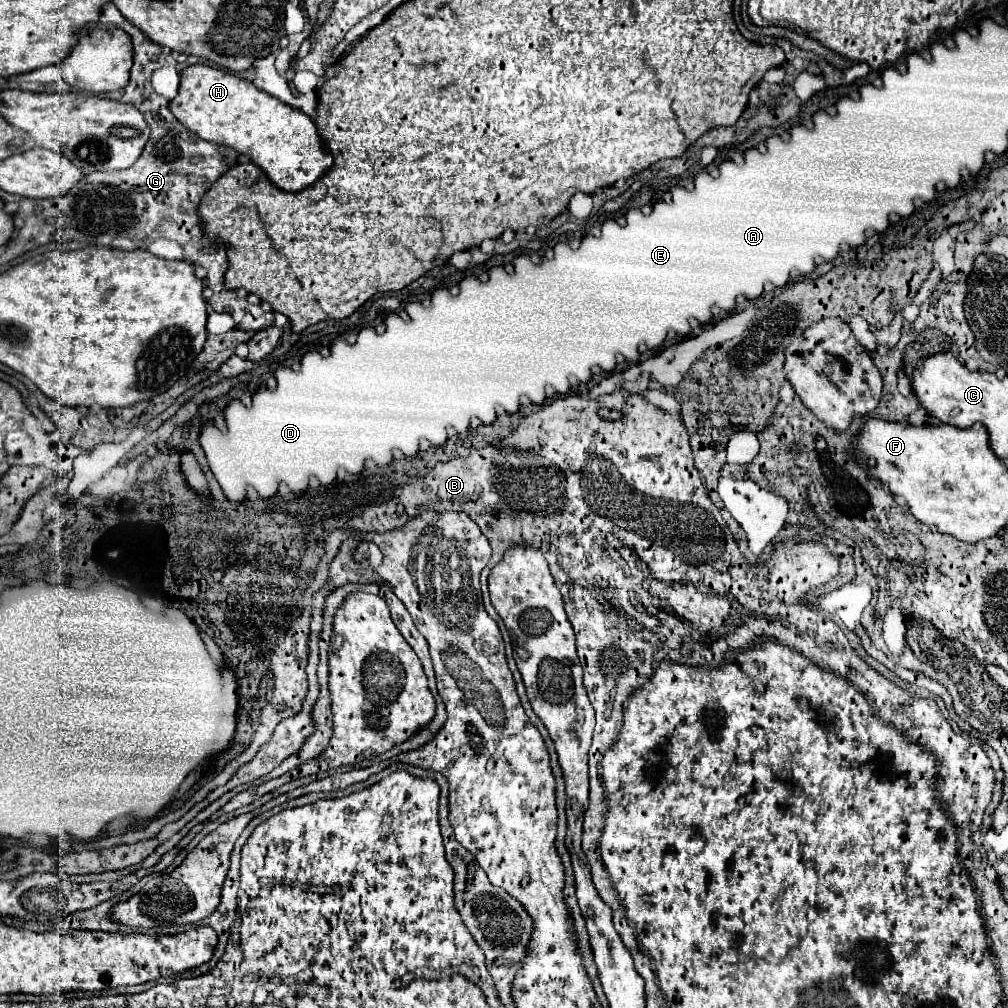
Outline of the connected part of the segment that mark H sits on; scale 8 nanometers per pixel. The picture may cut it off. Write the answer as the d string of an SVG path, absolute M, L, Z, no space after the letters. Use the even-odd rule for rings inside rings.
M194 64L182 70L178 94L168 108L180 124L202 140L228 144L238 154L248 156L280 190L300 192L332 166L332 156L320 142L320 134L310 116L220 68Z

